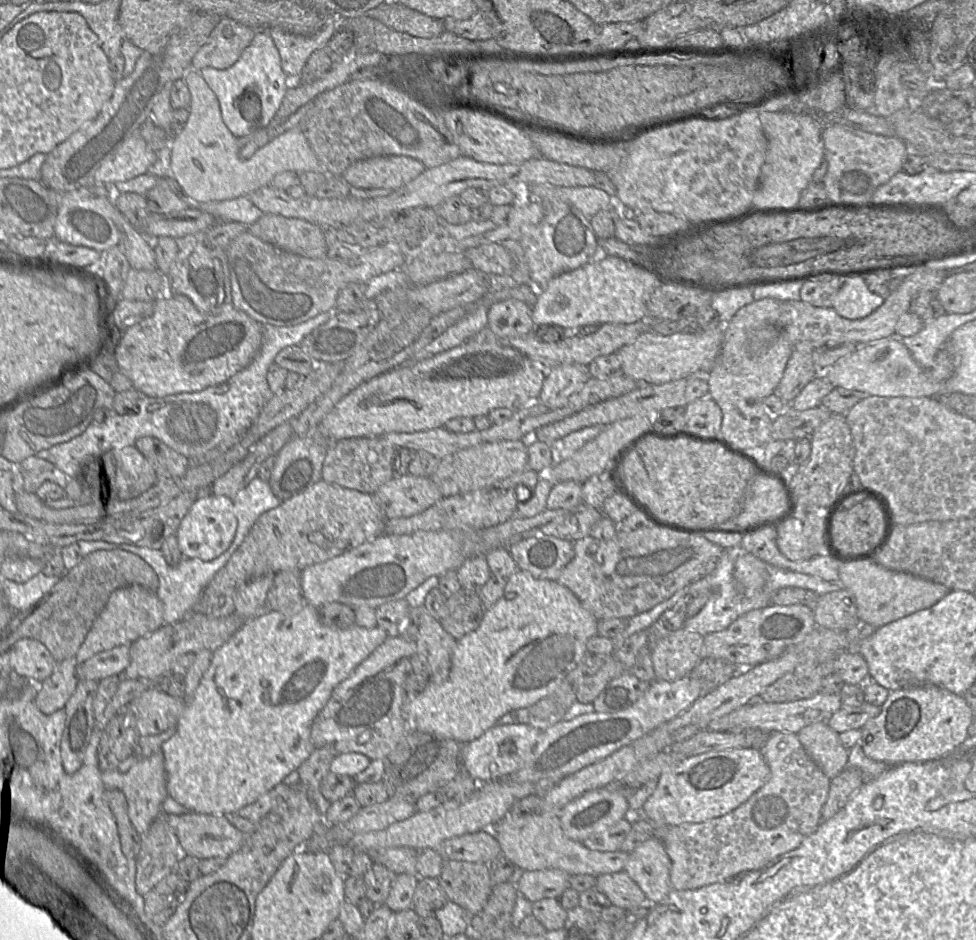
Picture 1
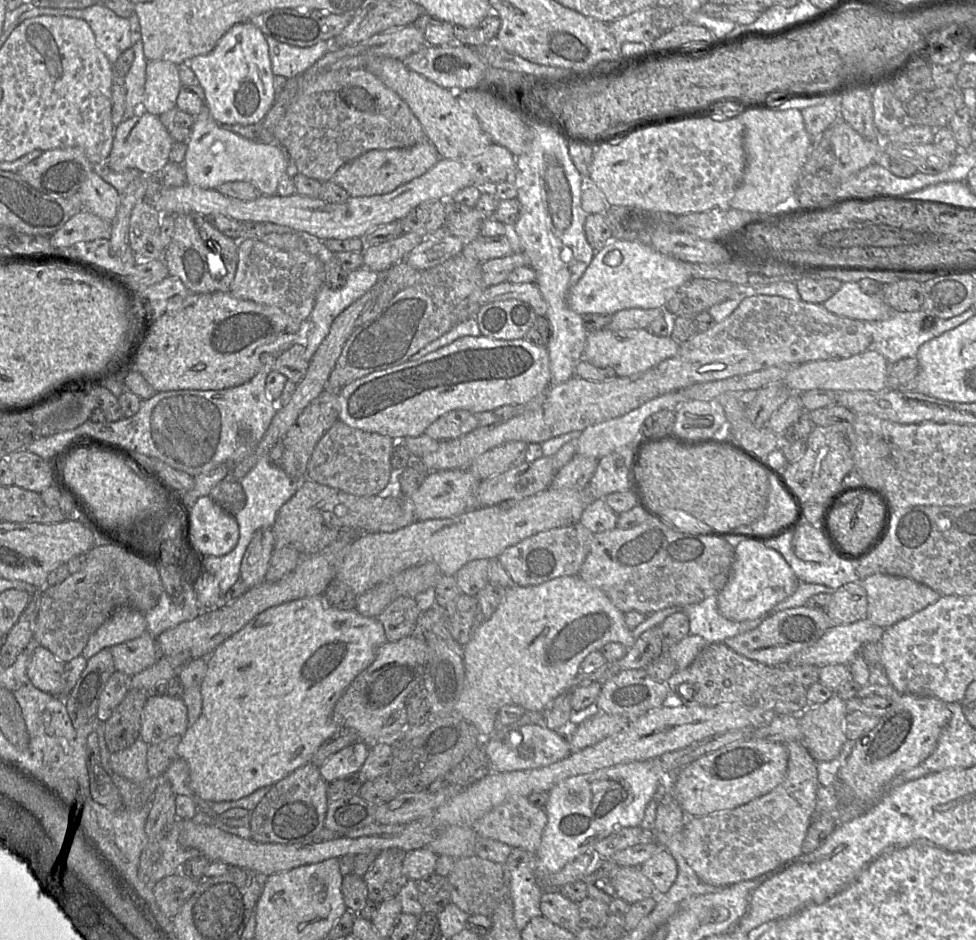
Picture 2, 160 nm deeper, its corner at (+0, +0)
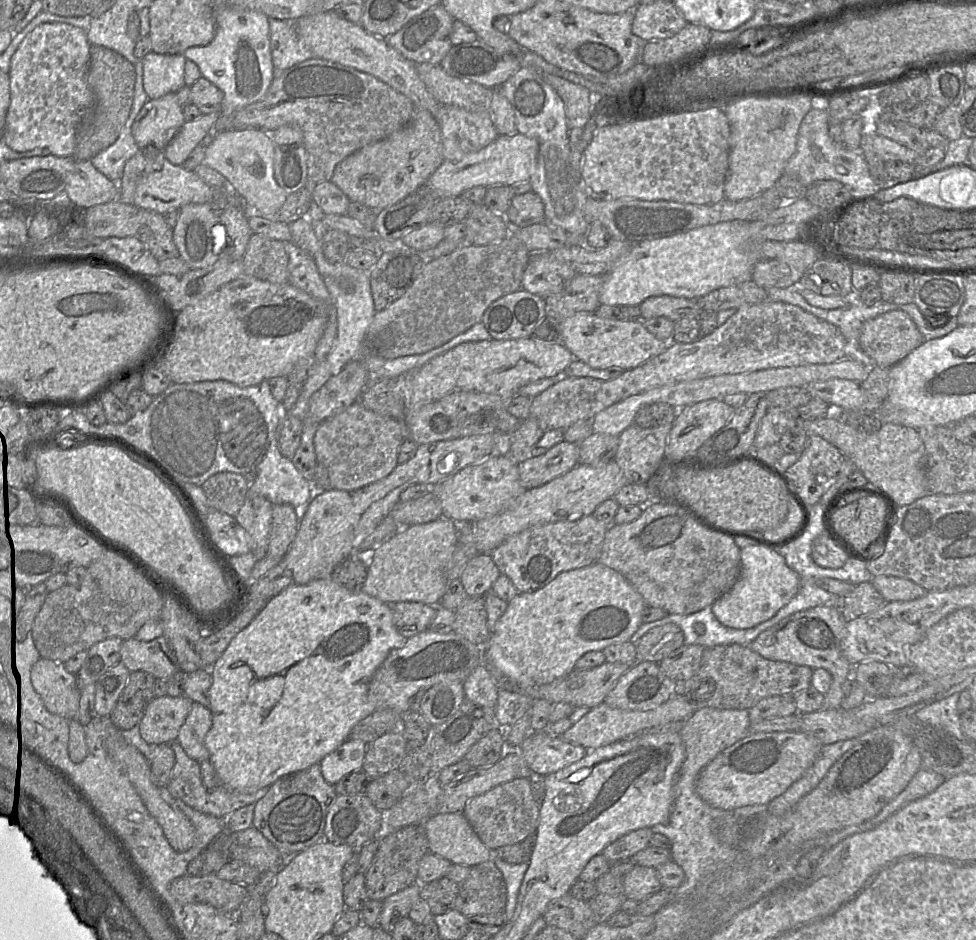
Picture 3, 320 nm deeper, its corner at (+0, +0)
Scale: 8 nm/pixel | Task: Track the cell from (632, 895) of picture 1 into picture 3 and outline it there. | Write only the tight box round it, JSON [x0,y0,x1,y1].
[622,866,663,902]

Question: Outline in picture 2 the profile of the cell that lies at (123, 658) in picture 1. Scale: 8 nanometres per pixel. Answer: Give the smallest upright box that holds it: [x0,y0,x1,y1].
[111,632,161,677]

